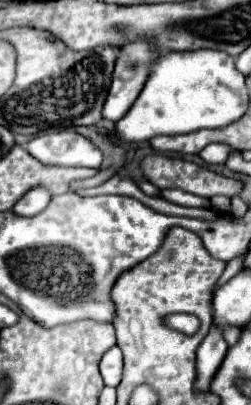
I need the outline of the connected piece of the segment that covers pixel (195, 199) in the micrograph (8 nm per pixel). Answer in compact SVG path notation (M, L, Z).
M170 188L170 190L160 190L160 198L166 198L168 202L174 202L174 204L180 204L180 206L194 206L194 208L210 208L210 202L200 198L200 196L194 196L194 194L188 194L184 190L178 190L178 188Z

